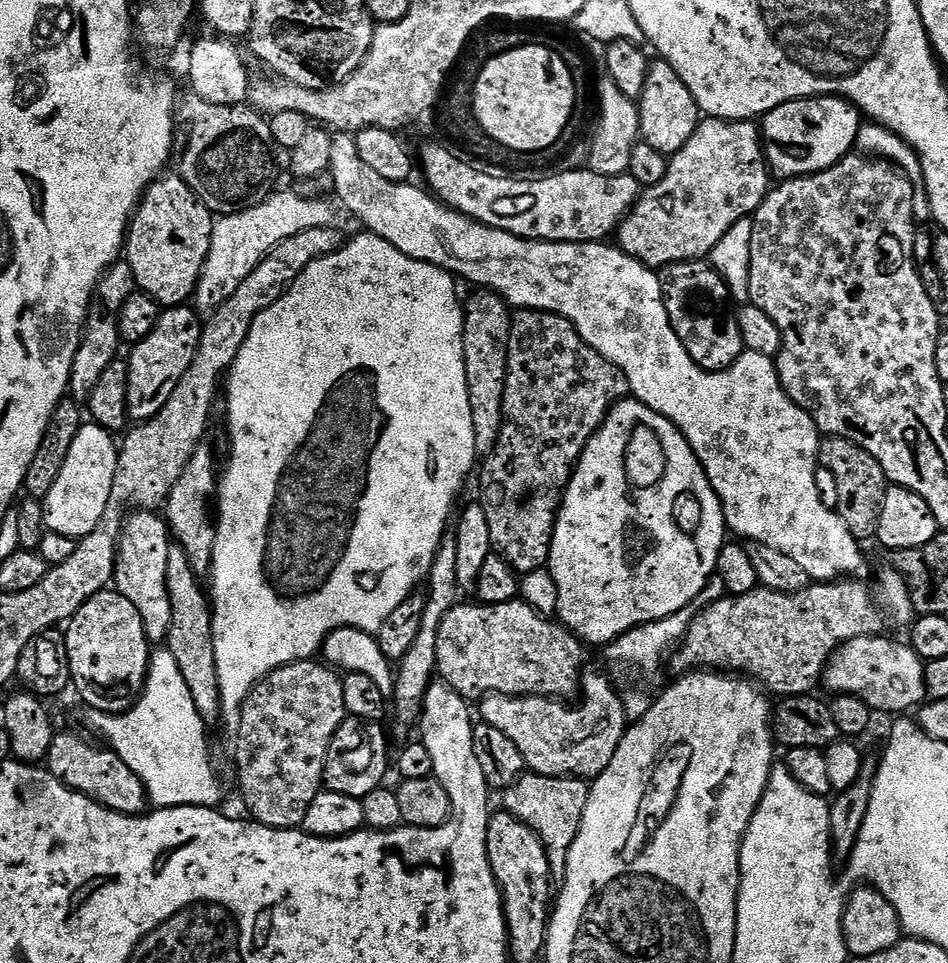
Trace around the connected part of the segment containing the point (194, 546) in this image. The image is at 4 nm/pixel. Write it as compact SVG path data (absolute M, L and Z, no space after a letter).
M202 442L183 468L182 476L174 484L168 495L167 504L162 512L171 539L186 554L190 566L197 574L207 573L212 566L212 554L216 541L216 525L214 516L208 513L208 499L218 492L218 474L214 472L214 458L207 443Z

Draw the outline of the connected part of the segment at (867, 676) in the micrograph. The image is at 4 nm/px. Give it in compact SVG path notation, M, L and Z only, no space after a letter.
M877 634L875 636L863 636L862 638L854 638L850 642L846 642L839 648L832 657L828 659L828 666L824 670L822 677L823 687L829 688L829 693L839 694L841 696L857 696L862 698L862 702L866 702L869 708L875 710L877 713L880 712L900 712L896 714L904 714L907 708L915 709L917 706L923 705L925 703L926 697L924 695L924 665L925 661L920 659L920 655L911 648L907 643L899 644L896 640L887 640L887 635Z

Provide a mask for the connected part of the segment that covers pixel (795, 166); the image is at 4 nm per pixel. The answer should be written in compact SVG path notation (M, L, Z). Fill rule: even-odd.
M839 96L791 100L770 110L762 118L762 140L771 171L781 172L784 178L825 172L855 149L861 123L861 113Z

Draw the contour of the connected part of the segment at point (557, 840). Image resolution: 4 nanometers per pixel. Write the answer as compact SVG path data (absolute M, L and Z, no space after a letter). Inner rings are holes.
M531 770L525 771L509 787L503 789L503 811L518 818L542 842L546 850L546 862L552 871L553 881L563 881L568 869L570 846L574 846L574 838L578 838L578 830L582 826L582 814L588 801L589 781L575 776L543 776Z

